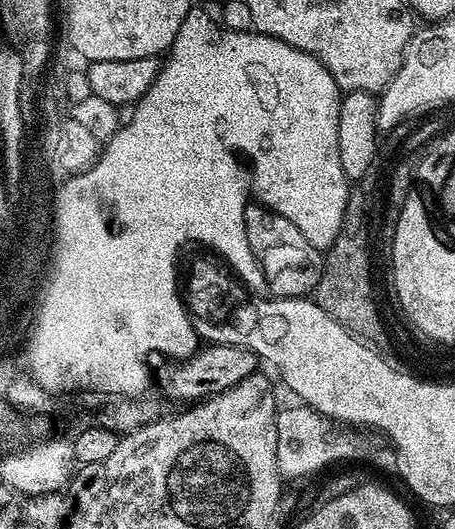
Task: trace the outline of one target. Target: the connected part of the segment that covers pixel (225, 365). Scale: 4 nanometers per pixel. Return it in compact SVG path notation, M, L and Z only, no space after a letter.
M210 342L208 346L202 346L194 351L188 359L166 362L164 364L166 367L158 375L156 372L155 383L161 386L160 394L166 400L174 399L177 403L183 402L181 404L189 405L196 401L210 399L212 395L223 393L237 385L239 381L245 381L247 377L258 374L259 360L251 349L241 347L237 343Z

